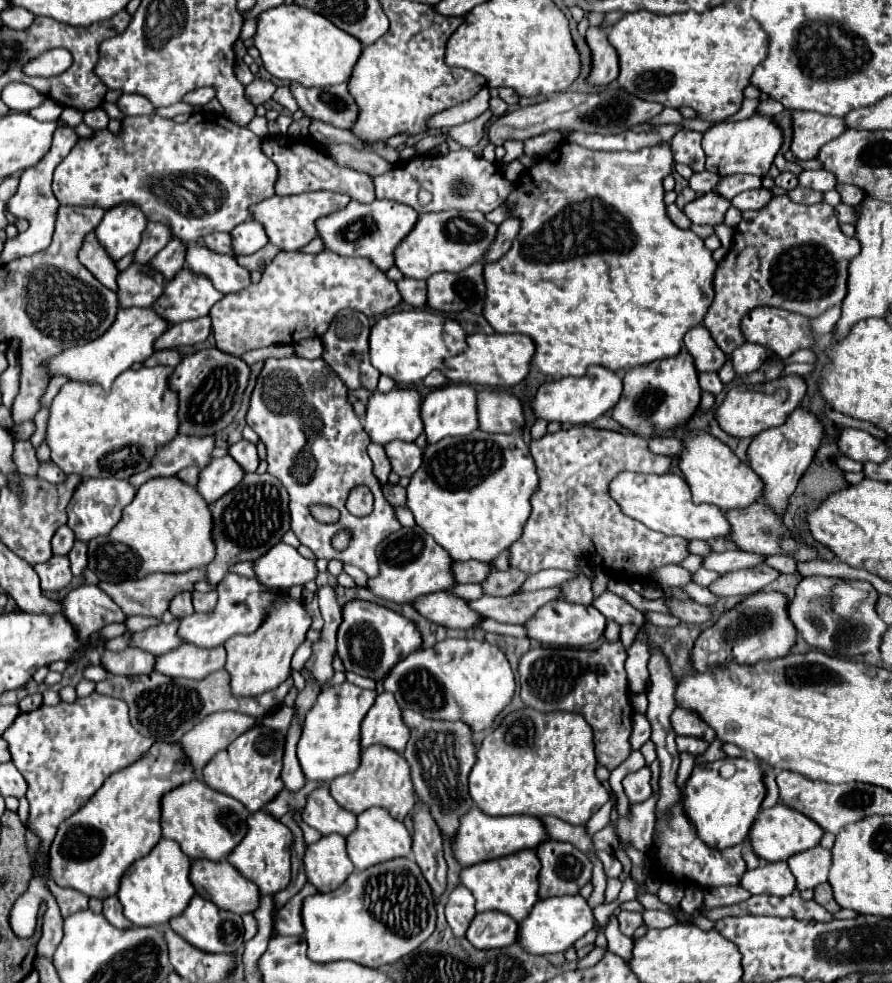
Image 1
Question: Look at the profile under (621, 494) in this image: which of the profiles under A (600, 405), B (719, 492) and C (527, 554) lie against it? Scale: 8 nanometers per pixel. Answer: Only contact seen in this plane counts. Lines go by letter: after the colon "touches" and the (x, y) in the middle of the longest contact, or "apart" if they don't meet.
A: apart
B: touches (701, 502)
C: touches (631, 516)

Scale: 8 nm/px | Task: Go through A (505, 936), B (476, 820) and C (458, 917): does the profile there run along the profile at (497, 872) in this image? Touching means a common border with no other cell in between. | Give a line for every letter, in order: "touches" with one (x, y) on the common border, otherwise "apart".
A: touches (501, 912)
B: touches (499, 857)
C: touches (471, 894)

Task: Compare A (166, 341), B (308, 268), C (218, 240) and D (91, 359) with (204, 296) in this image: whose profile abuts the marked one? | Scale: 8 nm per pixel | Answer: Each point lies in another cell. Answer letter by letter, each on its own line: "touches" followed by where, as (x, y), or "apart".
A: touches (190, 319)
B: touches (216, 302)
C: apart
D: touches (161, 315)

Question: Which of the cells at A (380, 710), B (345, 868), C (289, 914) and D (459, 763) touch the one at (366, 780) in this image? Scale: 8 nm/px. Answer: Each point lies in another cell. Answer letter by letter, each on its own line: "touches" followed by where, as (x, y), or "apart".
A: touches (383, 746)
B: apart
C: apart
D: touches (410, 775)

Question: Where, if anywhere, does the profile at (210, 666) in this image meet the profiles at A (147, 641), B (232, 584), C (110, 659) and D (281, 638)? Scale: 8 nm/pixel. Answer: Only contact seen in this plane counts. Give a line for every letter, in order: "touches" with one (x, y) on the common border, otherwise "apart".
A: touches (170, 650)
B: touches (202, 647)
C: touches (154, 663)
D: touches (225, 655)

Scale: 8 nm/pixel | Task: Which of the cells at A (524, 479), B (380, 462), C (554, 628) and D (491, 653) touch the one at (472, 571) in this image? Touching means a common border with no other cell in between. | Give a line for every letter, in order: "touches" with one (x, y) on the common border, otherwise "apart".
A: touches (473, 559)
B: apart
C: apart
D: apart

